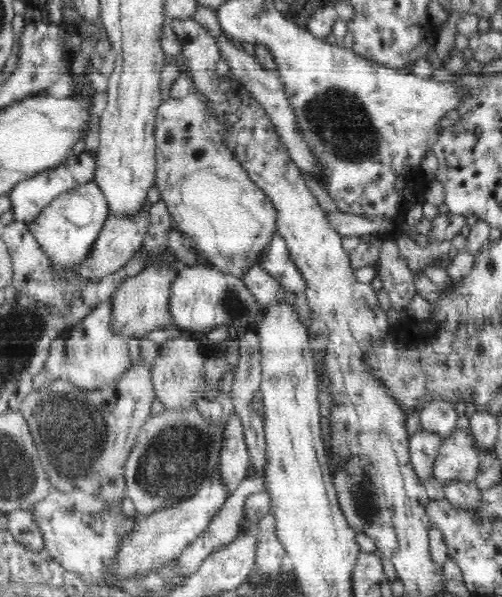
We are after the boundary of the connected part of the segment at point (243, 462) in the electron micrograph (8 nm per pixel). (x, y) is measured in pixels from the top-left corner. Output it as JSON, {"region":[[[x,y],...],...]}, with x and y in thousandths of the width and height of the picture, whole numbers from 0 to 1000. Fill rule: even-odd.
{"region":[[[460,690],[452,714],[444,724],[444,750],[438,757],[434,789],[438,804],[454,824],[468,819],[490,802],[498,792],[494,750],[486,735],[480,704],[468,690]]]}

